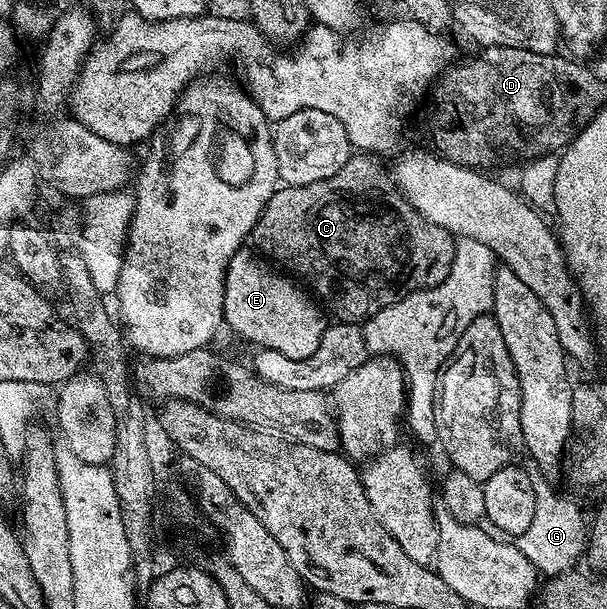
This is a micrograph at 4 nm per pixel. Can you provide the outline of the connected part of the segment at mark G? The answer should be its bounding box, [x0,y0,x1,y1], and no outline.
[517,466,587,575]

